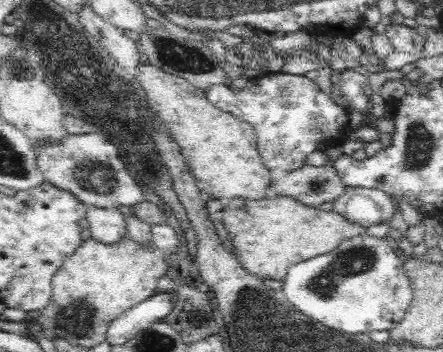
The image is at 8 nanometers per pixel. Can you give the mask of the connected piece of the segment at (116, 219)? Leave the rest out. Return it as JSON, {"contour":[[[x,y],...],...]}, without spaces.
{"contour":[[[86,207],[86,219],[93,240],[102,242],[105,246],[121,242],[128,238],[125,215],[119,209],[101,209]]]}

